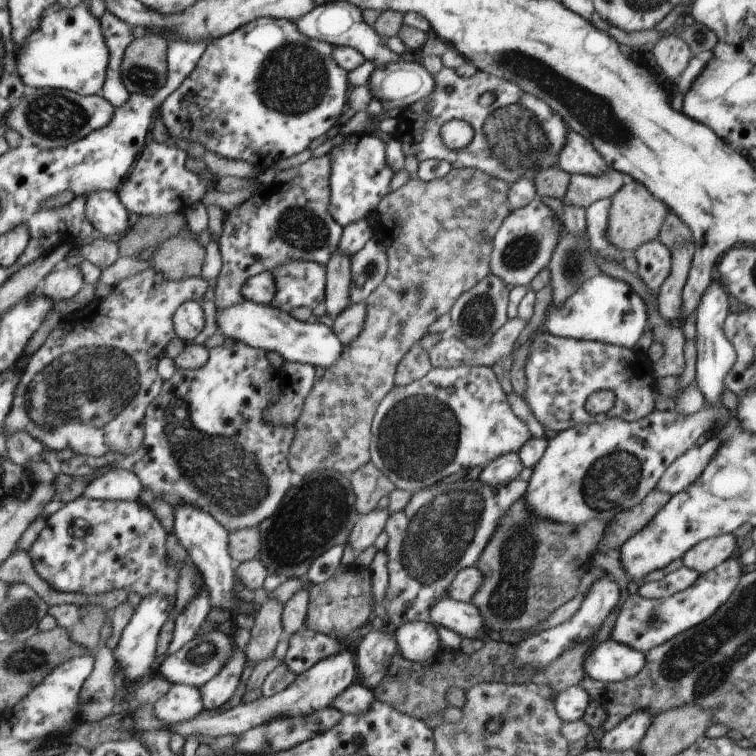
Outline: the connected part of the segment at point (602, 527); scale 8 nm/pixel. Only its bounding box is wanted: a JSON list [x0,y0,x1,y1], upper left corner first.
[471,497,607,632]

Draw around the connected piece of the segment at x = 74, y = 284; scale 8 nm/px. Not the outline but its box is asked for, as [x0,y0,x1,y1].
[43,266,85,301]

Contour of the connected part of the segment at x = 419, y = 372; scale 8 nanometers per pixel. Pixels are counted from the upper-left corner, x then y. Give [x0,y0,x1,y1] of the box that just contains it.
[394,342,432,386]

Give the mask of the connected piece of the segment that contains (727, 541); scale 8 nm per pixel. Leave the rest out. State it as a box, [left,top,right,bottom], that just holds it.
[683,533,736,574]

